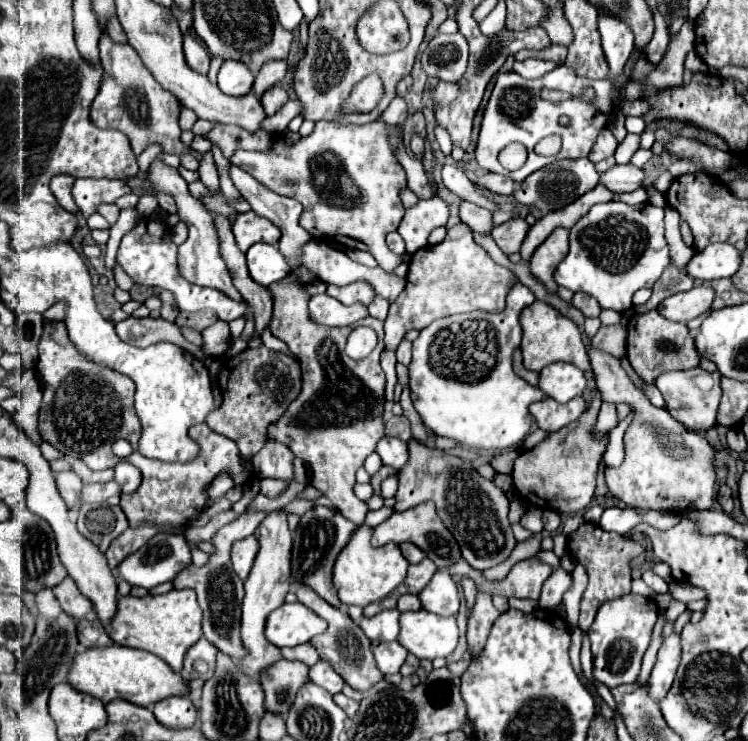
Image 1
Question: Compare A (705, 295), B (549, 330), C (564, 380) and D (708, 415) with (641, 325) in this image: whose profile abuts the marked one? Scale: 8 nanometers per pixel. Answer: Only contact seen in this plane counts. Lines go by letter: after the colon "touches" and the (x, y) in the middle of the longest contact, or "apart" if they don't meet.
A: touches (669, 319)
B: apart
C: apart
D: touches (675, 370)

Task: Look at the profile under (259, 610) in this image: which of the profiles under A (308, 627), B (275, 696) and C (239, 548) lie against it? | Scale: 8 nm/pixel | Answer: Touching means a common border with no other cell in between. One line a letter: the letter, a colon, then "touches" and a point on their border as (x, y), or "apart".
A: touches (265, 627)
B: touches (268, 666)
C: touches (254, 556)

